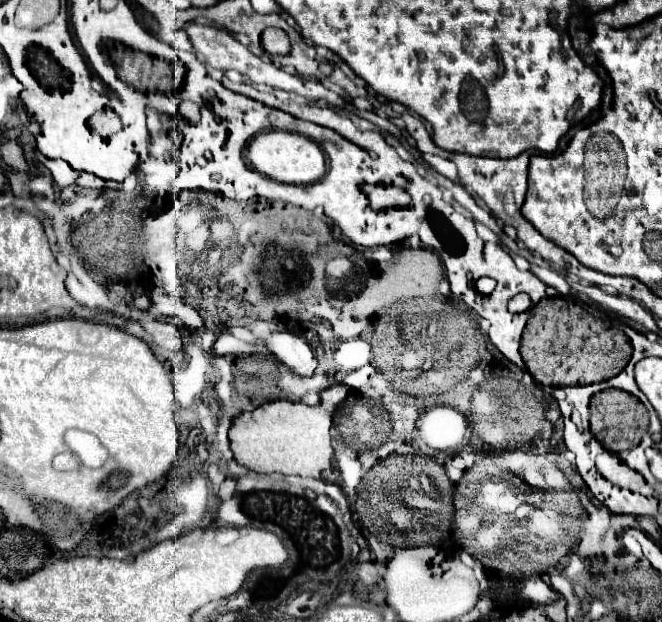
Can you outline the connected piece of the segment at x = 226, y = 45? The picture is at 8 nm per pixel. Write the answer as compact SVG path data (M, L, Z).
M190 24L186 32L194 50L204 56L208 66L218 70L238 68L238 40L230 32L208 24Z

